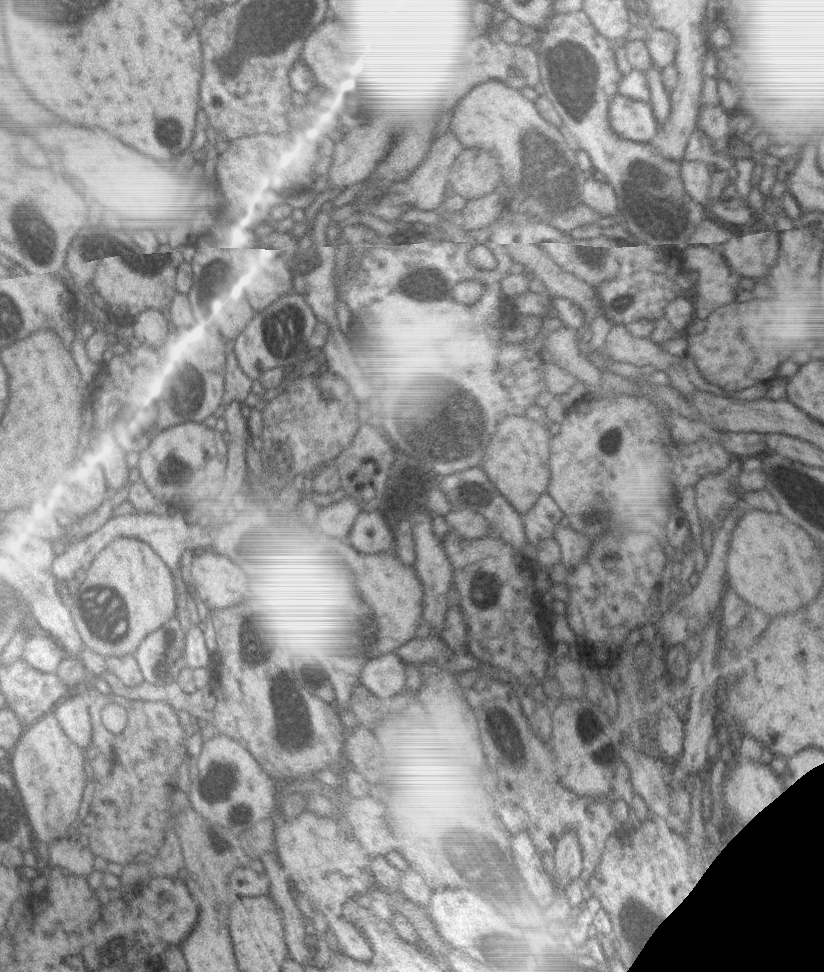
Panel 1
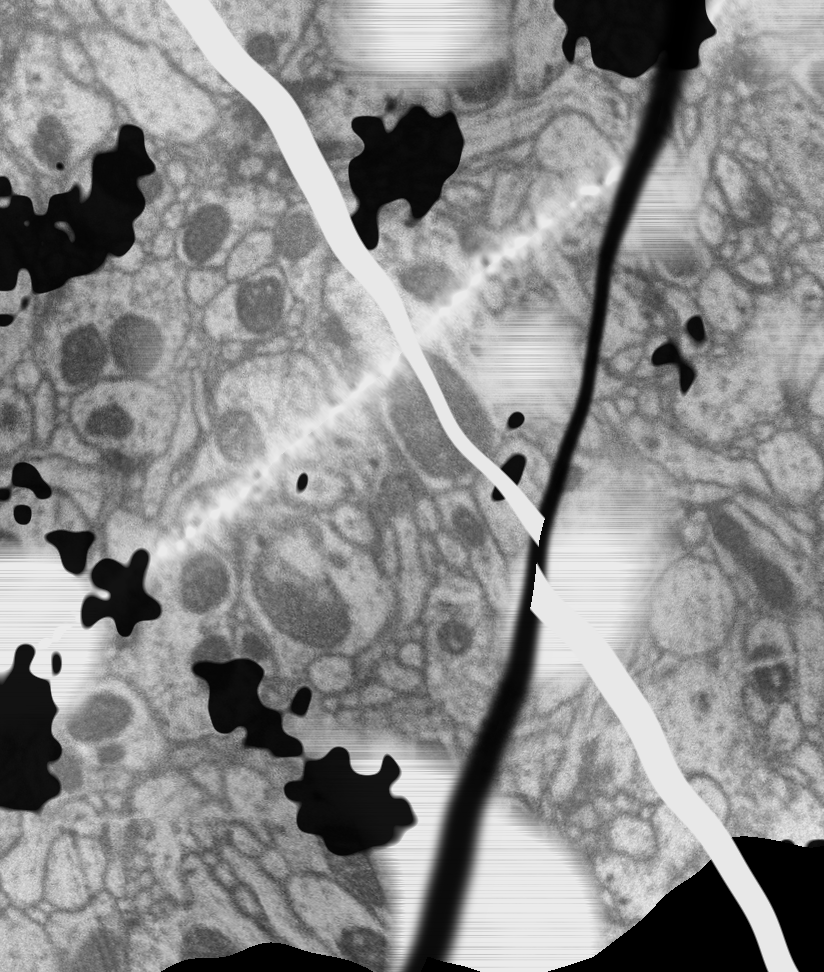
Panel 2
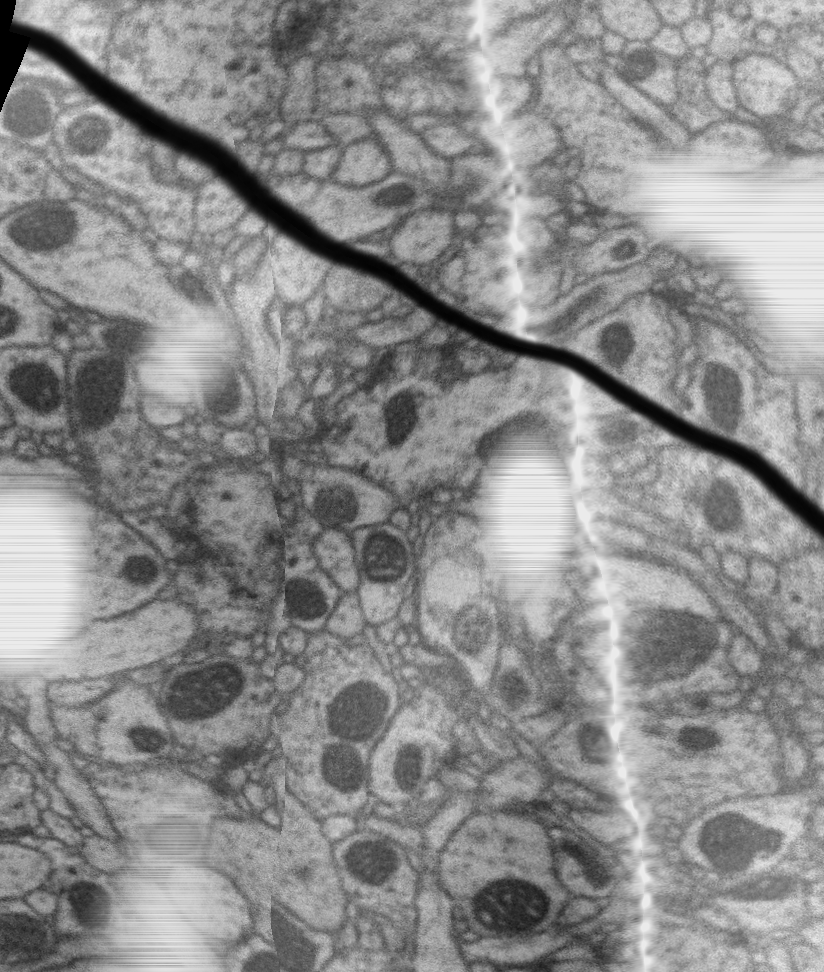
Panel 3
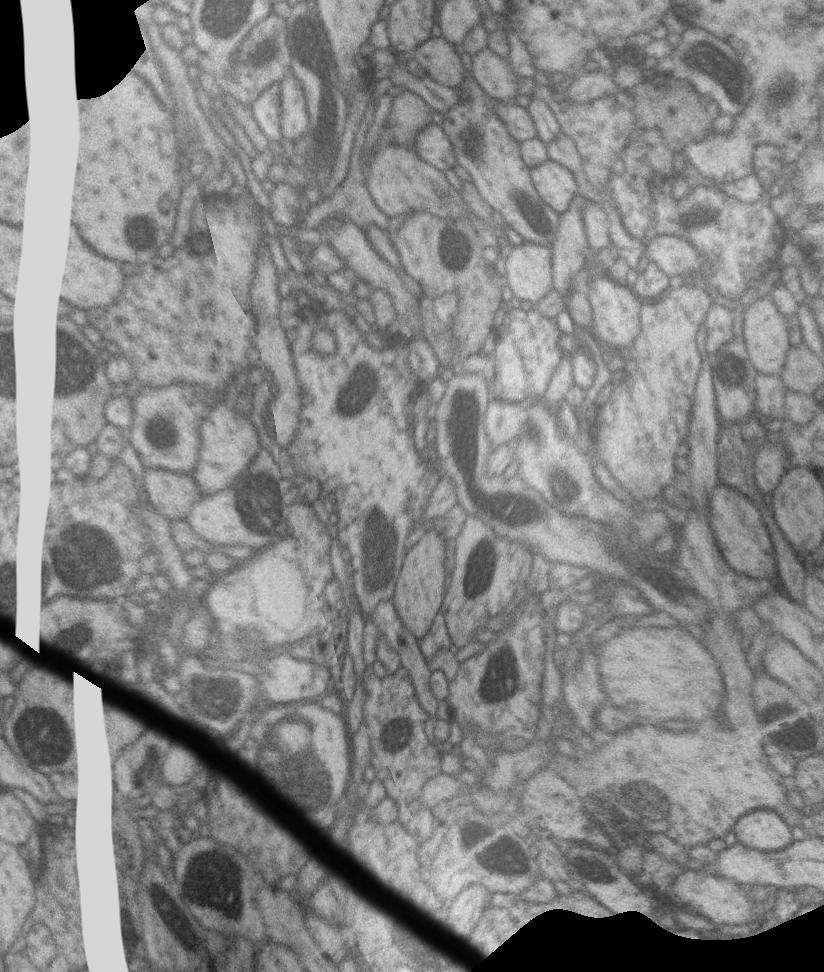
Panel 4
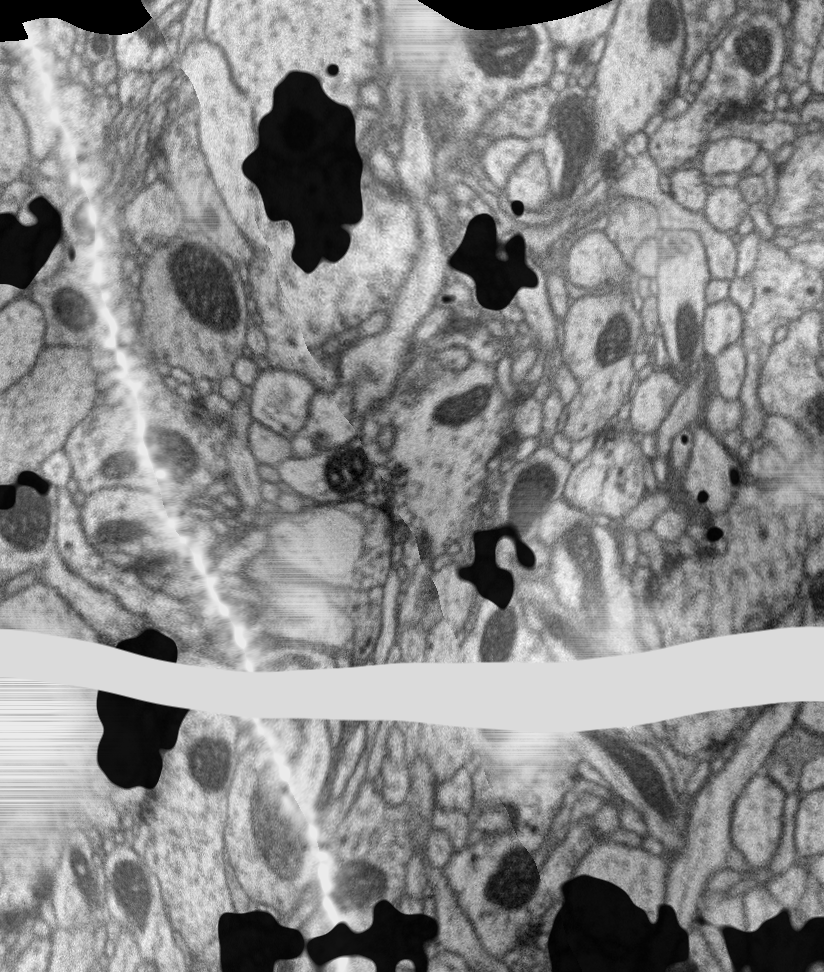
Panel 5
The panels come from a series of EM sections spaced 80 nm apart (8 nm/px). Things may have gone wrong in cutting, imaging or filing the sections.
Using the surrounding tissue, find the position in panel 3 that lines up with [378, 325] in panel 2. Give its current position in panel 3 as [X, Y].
[431, 448]

